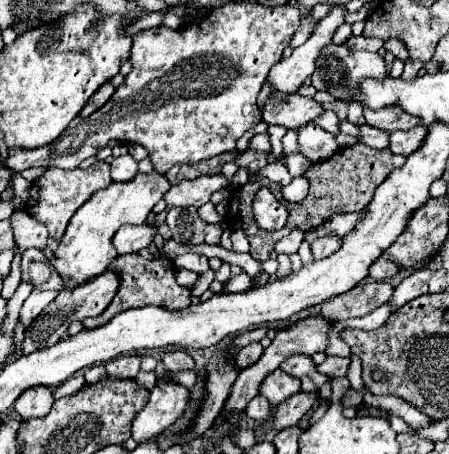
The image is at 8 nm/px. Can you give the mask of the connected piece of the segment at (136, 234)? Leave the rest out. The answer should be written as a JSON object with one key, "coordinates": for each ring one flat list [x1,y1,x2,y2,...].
{"coordinates":[[141,223,141,225,121,225,121,229,113,237,113,245,119,251,119,255,125,253,137,253,143,247,149,247,153,243,153,237,157,235,157,229]]}

